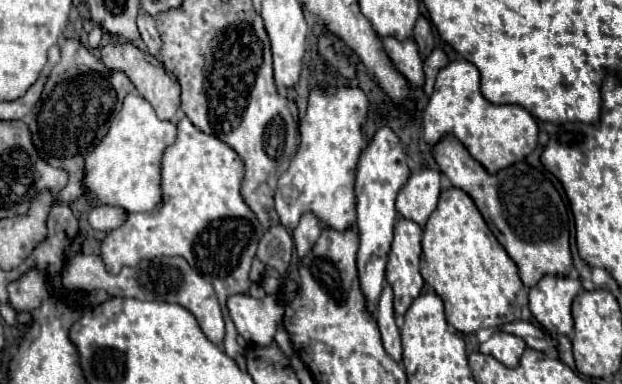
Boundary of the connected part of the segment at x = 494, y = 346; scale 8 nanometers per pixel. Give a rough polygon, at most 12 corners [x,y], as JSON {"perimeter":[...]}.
{"perimeter":[[496,330],[480,344],[482,354],[494,356],[508,368],[518,366],[524,340]]}

